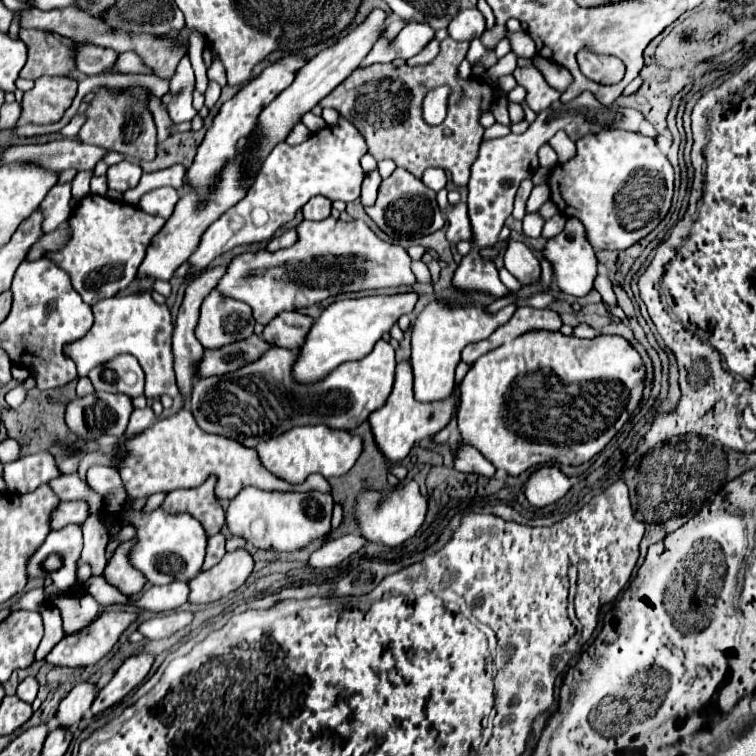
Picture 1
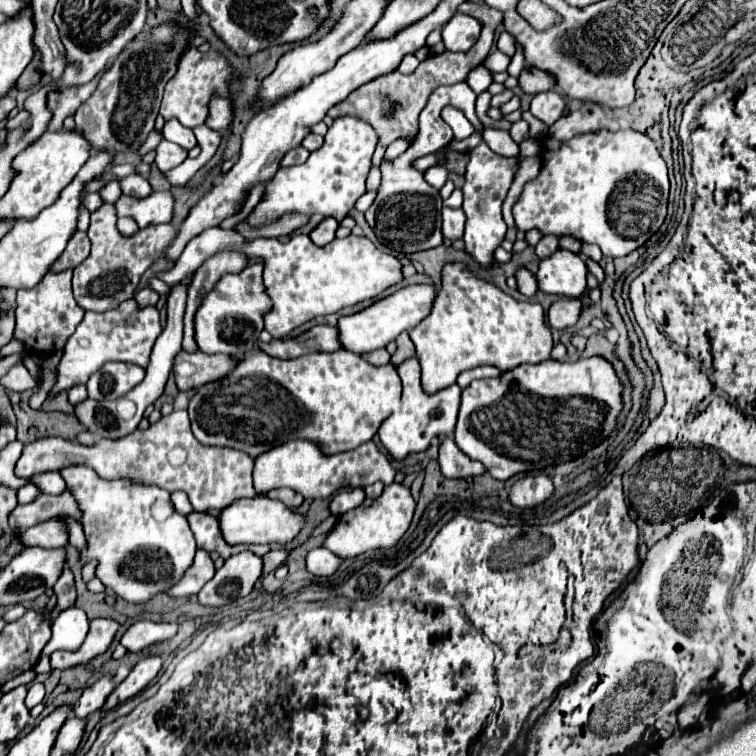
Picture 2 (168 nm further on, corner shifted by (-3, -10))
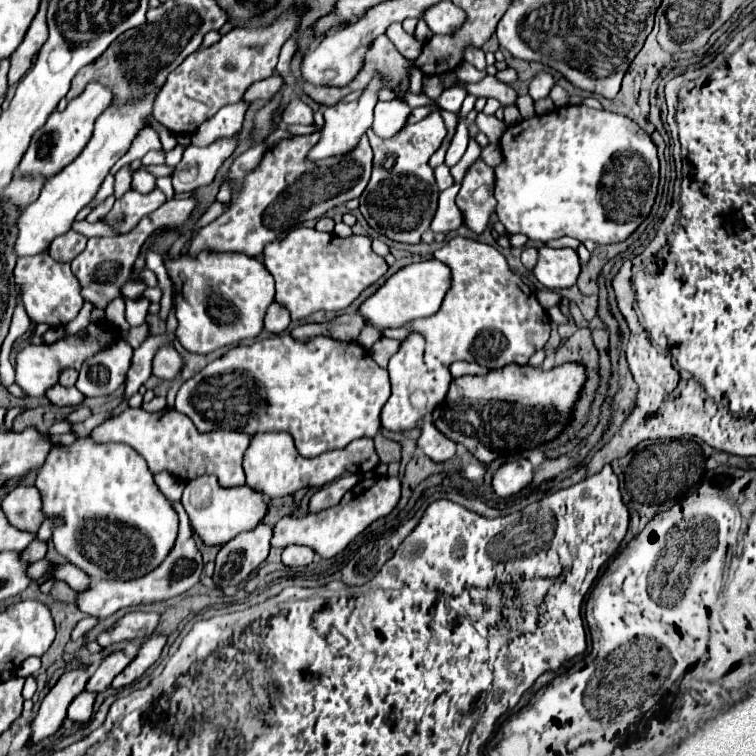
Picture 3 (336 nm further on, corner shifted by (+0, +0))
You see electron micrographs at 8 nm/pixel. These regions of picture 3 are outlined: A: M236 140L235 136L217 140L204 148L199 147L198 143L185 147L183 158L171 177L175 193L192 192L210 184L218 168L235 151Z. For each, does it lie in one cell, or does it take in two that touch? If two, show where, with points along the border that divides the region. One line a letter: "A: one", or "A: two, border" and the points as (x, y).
A: one

